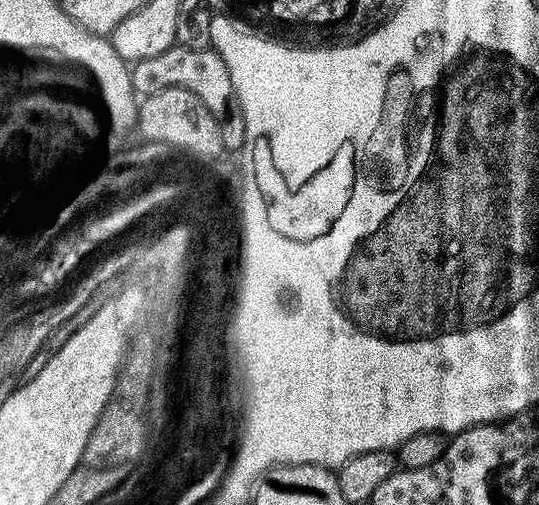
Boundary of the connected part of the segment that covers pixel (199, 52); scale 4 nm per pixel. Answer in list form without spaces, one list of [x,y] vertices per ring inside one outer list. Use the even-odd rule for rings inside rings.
[[[179,45],[164,49],[156,57],[139,59],[130,68],[134,93],[139,97],[145,97],[152,93],[160,93],[160,89],[169,87],[183,87],[190,93],[196,93],[204,105],[218,122],[218,128],[222,134],[222,146],[227,152],[241,152],[245,145],[244,113],[240,101],[236,97],[236,89],[232,85],[232,73],[228,73],[228,65],[224,63],[224,57],[216,50],[206,47],[204,49],[190,49]]]

